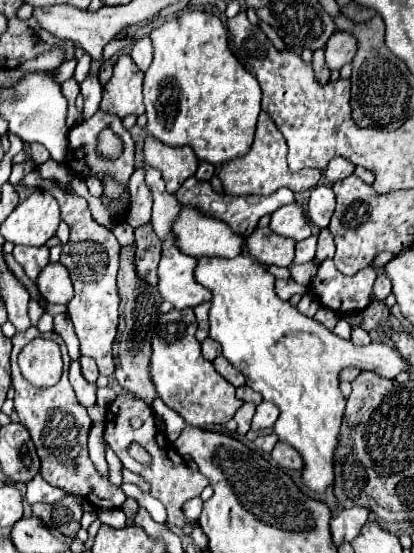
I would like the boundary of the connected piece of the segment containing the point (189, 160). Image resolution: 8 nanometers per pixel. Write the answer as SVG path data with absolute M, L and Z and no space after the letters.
M148 136L144 142L144 160L162 172L170 194L174 194L198 168L198 158L190 146L166 146L154 136Z

